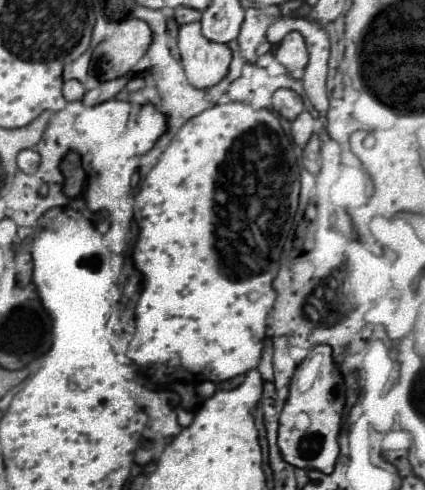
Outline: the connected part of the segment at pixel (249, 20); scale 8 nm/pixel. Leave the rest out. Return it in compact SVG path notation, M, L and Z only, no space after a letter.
M247 9L245 11L245 21L241 25L237 43L239 43L239 51L241 55L249 61L255 63L257 55L255 49L265 41L265 31L271 25L271 15L267 15L261 9Z

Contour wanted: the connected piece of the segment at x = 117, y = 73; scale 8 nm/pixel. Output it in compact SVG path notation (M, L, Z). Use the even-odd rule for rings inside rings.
M135 17L121 21L115 33L93 51L91 63L95 75L101 81L109 81L131 73L131 69L147 53L151 41L153 33L145 21Z

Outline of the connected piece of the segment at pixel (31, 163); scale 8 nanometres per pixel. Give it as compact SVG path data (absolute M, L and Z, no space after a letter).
M31 149L21 151L21 153L17 155L17 165L19 165L19 169L21 169L23 173L33 173L33 171L39 167L39 155L37 155L35 151L31 151Z

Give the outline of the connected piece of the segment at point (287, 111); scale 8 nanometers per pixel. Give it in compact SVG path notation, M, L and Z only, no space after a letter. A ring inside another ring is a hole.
M277 89L273 93L271 105L281 117L285 117L289 121L293 121L303 111L303 99L291 89Z

